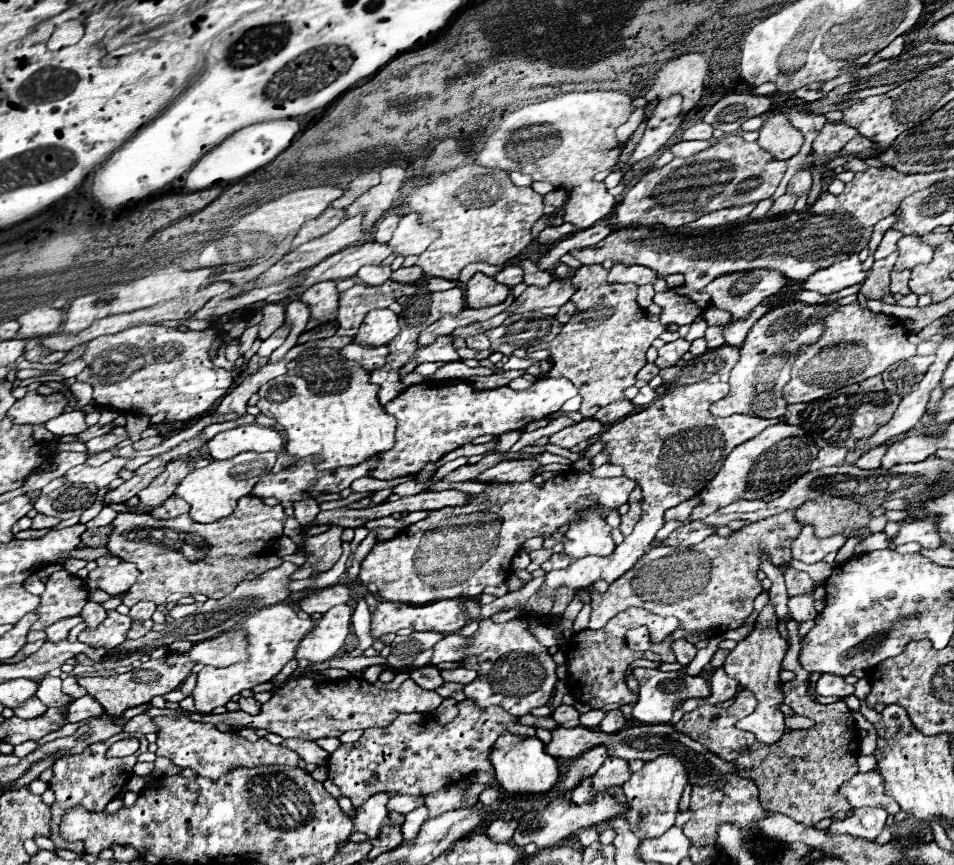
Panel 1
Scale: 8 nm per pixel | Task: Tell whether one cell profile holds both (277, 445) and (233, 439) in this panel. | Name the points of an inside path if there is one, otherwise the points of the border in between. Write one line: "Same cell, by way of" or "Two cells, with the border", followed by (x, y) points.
Same cell, by way of (255, 438)

